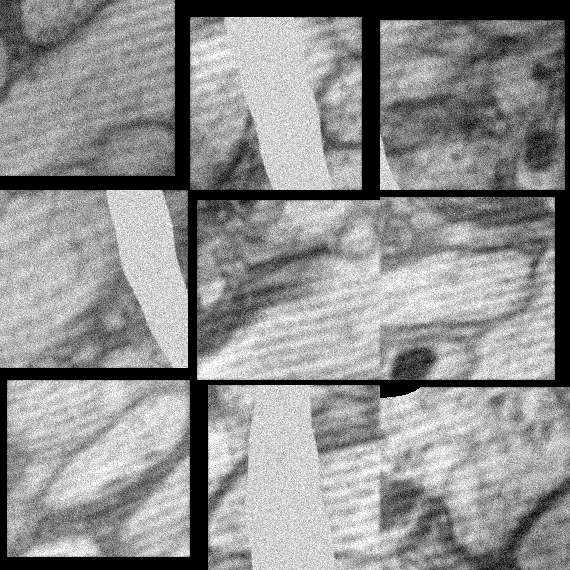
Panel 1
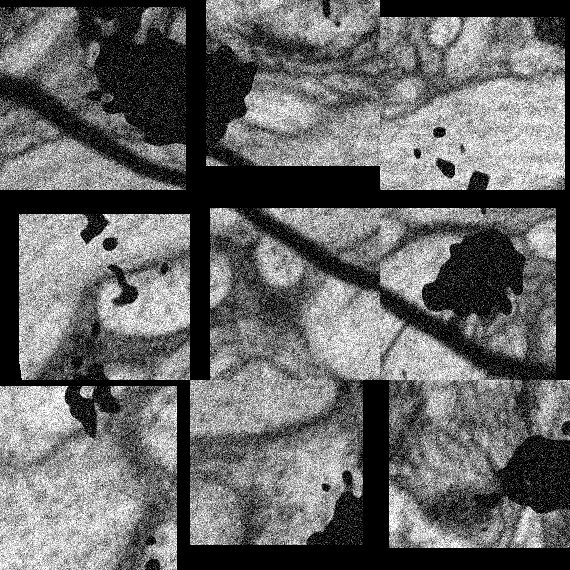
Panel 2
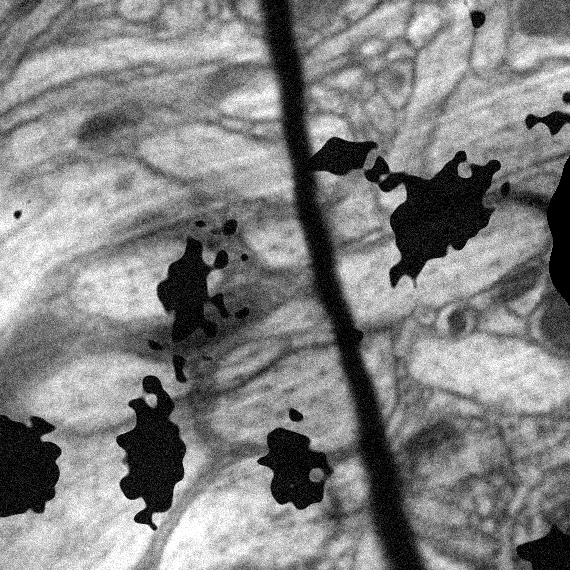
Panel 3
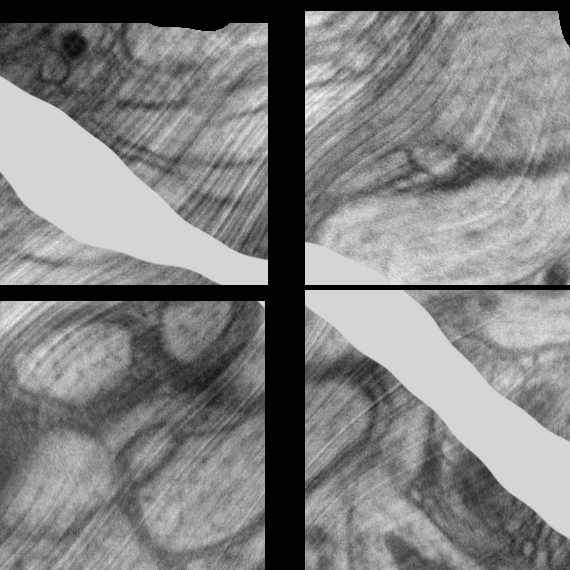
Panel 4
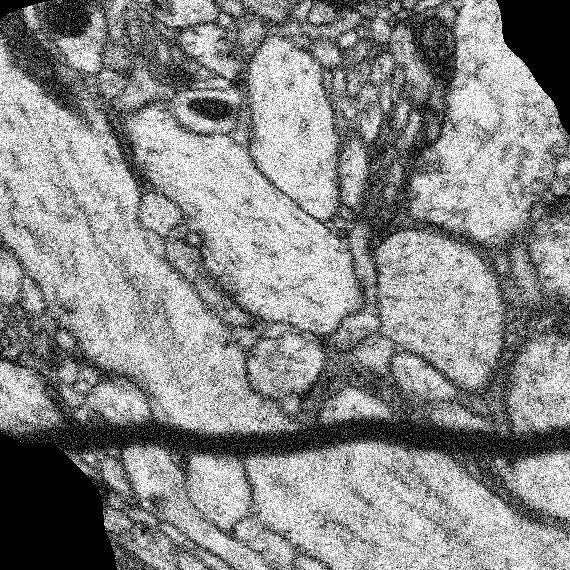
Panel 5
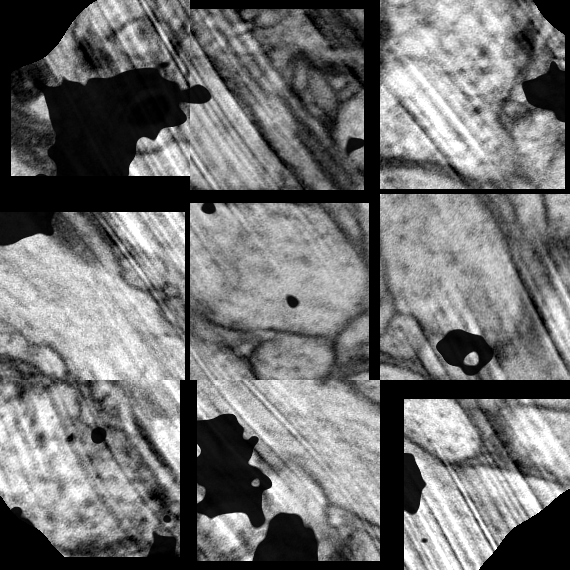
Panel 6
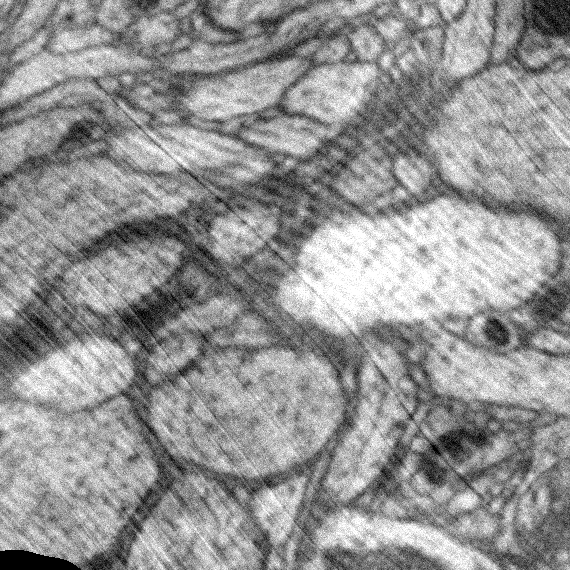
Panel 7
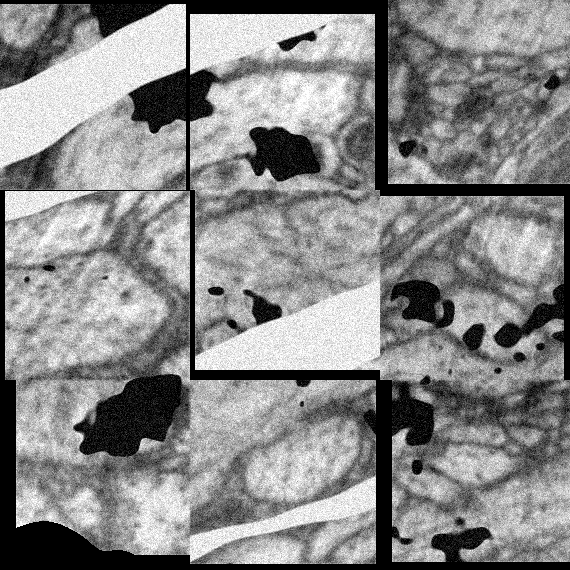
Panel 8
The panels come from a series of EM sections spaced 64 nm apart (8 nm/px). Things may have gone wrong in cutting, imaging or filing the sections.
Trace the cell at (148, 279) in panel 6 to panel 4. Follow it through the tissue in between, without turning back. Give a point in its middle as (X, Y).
(435, 161)

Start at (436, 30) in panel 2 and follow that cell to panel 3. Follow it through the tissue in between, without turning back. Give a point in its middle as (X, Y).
(430, 22)

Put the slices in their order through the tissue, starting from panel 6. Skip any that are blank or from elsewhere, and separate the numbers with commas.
6, 1, 5, 2, 8, 4, 7, 3

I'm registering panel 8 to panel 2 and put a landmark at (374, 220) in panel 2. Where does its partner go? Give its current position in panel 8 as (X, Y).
(546, 536)

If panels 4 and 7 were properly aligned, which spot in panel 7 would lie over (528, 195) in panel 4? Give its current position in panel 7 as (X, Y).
(475, 225)

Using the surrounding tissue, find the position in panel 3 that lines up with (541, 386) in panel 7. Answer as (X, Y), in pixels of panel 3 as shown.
(493, 374)

